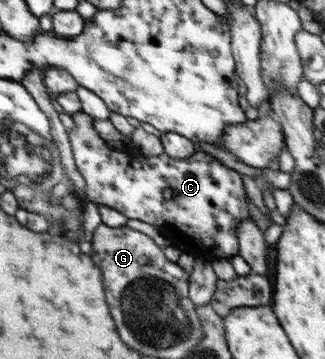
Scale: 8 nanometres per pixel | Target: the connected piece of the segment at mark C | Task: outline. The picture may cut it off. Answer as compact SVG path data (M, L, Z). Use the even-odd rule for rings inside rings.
M81 110L71 115L76 126L69 131L73 157L84 176L86 201L114 208L129 219L158 228L160 218L172 220L174 228L190 236L204 250L214 250L213 258L234 257L238 250L238 223L250 217L244 202L244 186L238 172L196 145L188 158L170 158L165 152L146 157L133 145L127 149L110 148L93 126L94 118ZM136 160L138 166L132 166Z

